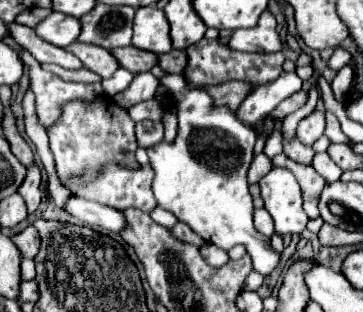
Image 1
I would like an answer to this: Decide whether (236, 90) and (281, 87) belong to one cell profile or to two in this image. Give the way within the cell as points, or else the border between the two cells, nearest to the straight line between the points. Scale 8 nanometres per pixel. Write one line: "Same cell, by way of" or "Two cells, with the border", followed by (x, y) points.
Two cells, with the border (236, 114), (238, 108), (240, 108), (240, 104), (242, 104), (242, 102), (252, 93), (252, 90), (254, 90), (255, 87)

